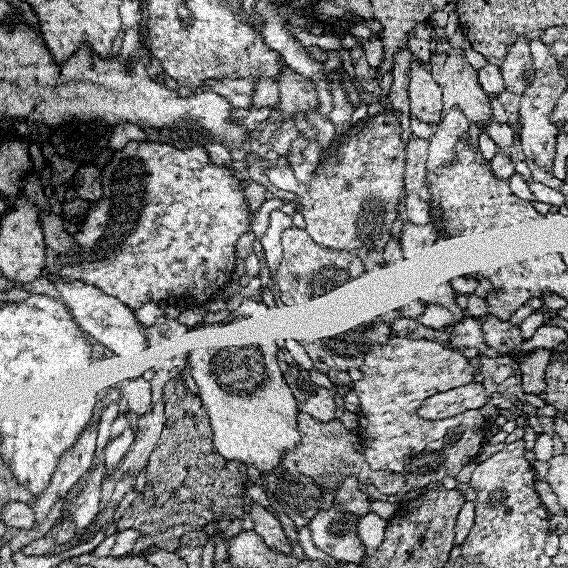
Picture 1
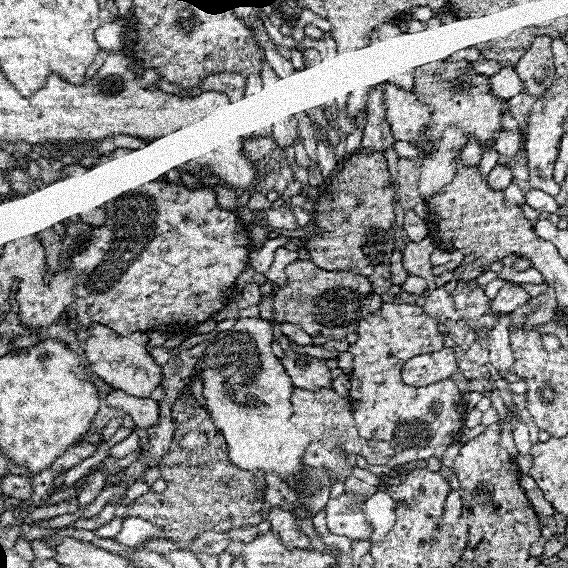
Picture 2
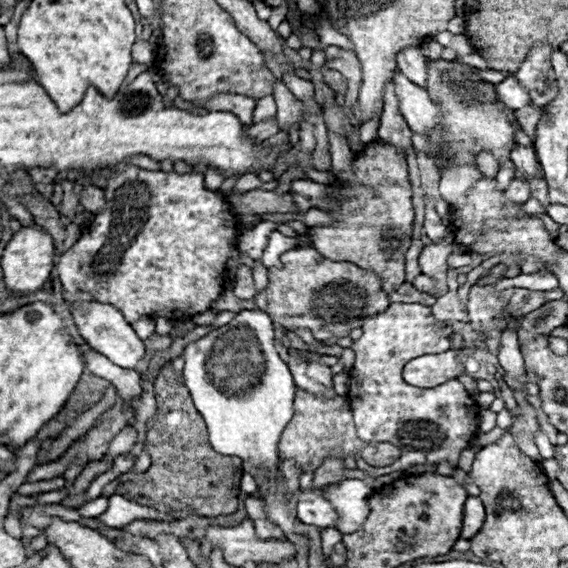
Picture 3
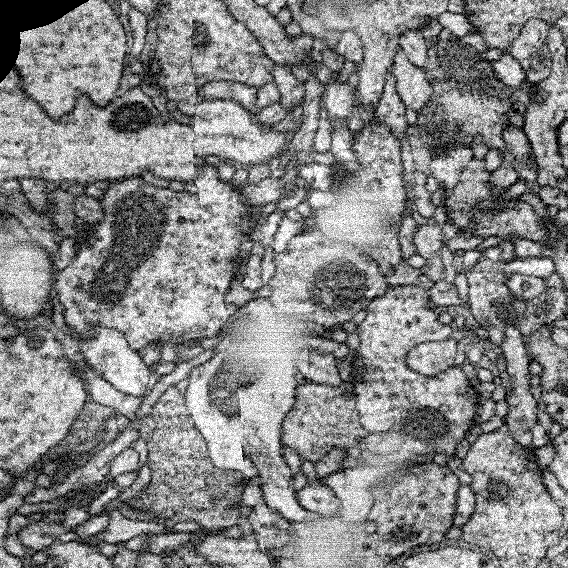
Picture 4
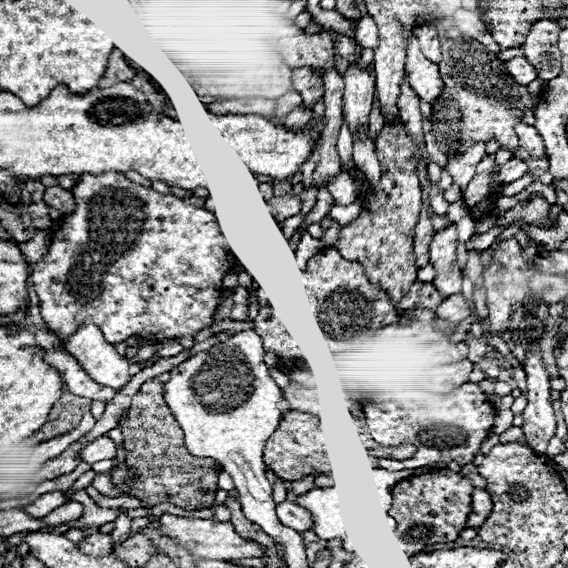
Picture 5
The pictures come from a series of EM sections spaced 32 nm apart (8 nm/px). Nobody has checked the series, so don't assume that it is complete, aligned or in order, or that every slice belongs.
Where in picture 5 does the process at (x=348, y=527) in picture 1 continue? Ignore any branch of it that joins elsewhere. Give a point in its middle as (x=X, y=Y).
(x=298, y=519)

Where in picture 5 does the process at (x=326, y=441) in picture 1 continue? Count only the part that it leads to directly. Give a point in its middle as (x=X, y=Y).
(x=303, y=448)

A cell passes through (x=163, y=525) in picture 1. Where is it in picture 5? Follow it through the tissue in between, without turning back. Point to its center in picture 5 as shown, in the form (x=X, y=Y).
(x=170, y=475)

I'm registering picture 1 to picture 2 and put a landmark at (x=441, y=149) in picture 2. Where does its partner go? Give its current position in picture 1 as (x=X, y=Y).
(x=446, y=133)

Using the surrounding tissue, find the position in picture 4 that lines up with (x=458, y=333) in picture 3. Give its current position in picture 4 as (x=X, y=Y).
(x=460, y=320)

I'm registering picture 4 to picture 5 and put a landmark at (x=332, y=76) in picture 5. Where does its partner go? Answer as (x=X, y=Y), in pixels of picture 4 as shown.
(x=311, y=79)

